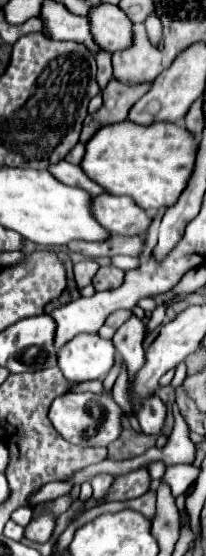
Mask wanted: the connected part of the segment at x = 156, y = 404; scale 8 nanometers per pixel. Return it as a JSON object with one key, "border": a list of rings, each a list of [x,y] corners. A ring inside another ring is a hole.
{"border":[[[152,396],[138,406],[136,418],[144,434],[160,434],[166,420],[166,406],[158,396]]]}

